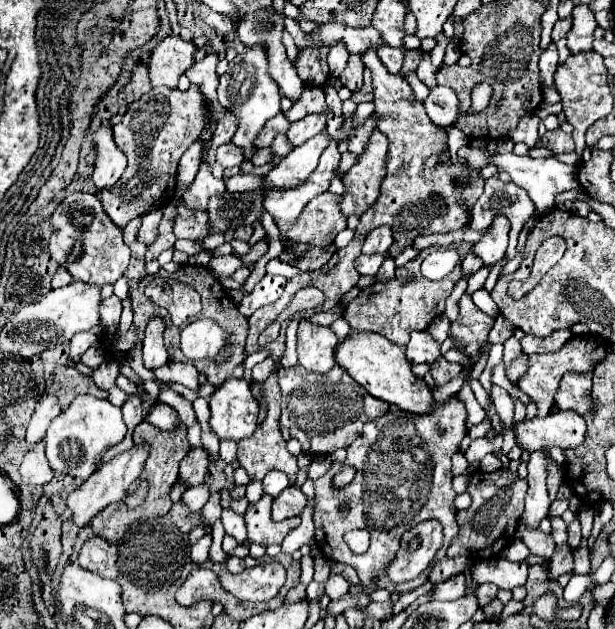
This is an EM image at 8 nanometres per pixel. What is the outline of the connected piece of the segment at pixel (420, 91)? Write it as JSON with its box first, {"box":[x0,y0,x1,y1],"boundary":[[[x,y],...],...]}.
{"box":[407,72,429,102],"boundary":[[[409,72],[409,76],[407,76],[407,82],[411,84],[411,88],[413,88],[413,92],[415,92],[415,98],[419,98],[421,102],[427,98],[427,92],[429,92],[429,88],[423,84],[423,82],[419,82],[419,78],[415,76],[415,72]]]}

